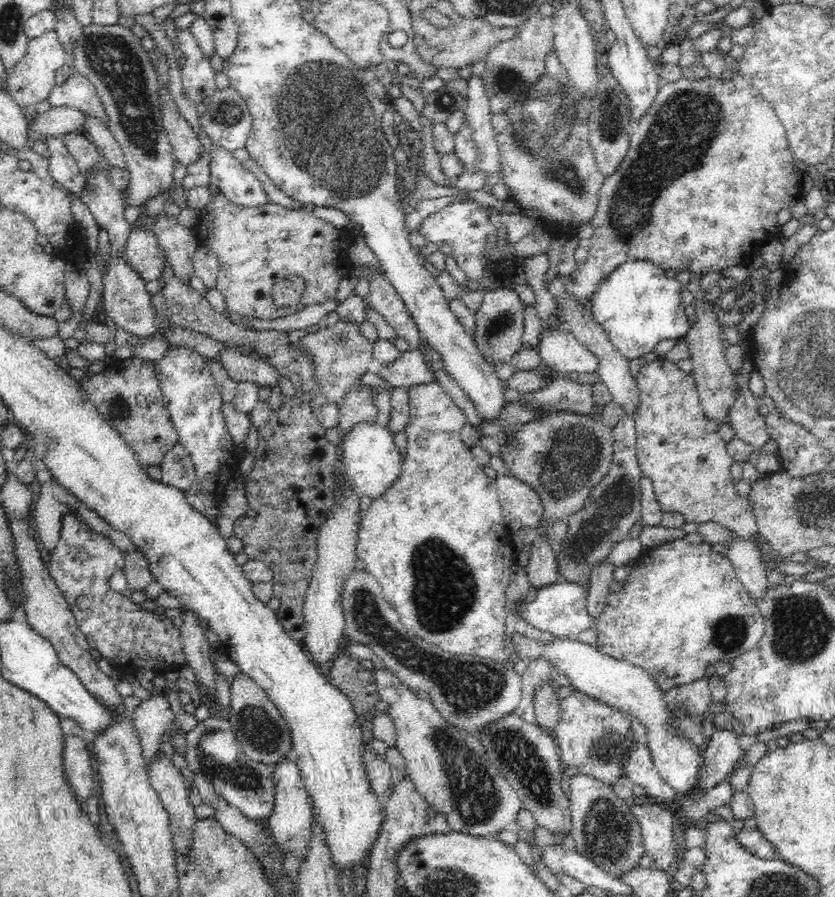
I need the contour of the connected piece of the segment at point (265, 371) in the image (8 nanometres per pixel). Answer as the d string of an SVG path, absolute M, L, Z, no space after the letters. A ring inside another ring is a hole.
M230 347L220 351L217 358L230 378L237 384L247 381L269 389L278 386L280 374L274 366L261 359L260 356L247 356L234 347Z

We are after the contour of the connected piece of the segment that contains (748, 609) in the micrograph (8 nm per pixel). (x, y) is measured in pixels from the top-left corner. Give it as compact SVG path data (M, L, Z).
M676 538L676 540L668 540L664 544L656 544L656 546L650 546L642 551L642 554L632 563L630 574L622 582L621 589L607 596L595 629L597 631L597 649L601 653L646 670L646 672L650 673L652 680L656 681L656 686L666 691L672 687L704 679L707 676L706 666L708 664L714 665L718 661L729 662L735 656L754 648L764 636L765 622L763 614L758 608L757 600L750 596L744 584L739 581L732 561L726 555L720 555L718 552L715 552L710 543L702 541L700 544L691 544L684 538Z

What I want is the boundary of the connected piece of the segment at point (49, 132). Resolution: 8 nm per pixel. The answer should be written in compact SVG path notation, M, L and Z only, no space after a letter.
M51 106L43 114L28 122L28 144L50 137L82 131L86 122L85 112L68 106Z

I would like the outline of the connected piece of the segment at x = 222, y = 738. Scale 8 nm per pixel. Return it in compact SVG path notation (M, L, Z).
M212 719L198 722L186 738L186 757L182 761L187 771L210 776L215 794L226 800L230 806L239 808L244 816L252 820L268 818L274 808L275 785L272 766L264 765L244 755L236 741L236 734L230 728L228 720Z

